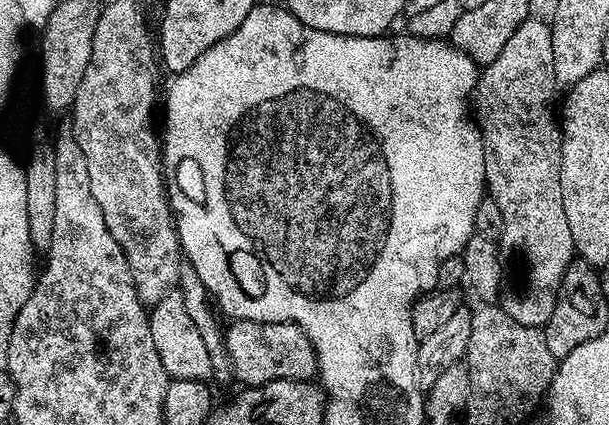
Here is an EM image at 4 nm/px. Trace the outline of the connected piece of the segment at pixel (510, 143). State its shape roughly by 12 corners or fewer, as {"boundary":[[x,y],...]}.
{"boundary":[[551,26],[513,30],[473,112],[501,240],[501,306],[546,325],[577,256],[561,188]]}

